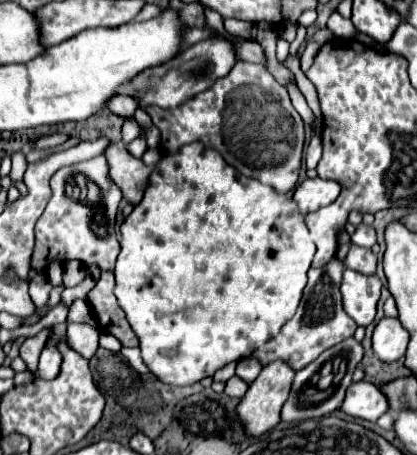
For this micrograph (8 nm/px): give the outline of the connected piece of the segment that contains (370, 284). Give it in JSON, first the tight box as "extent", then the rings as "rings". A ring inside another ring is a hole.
{"extent":[343,271,381,327],"rings":[[[343,271],[343,307],[345,313],[357,323],[367,327],[375,319],[377,301],[381,297],[381,281],[377,275],[359,275],[357,271]]]}

